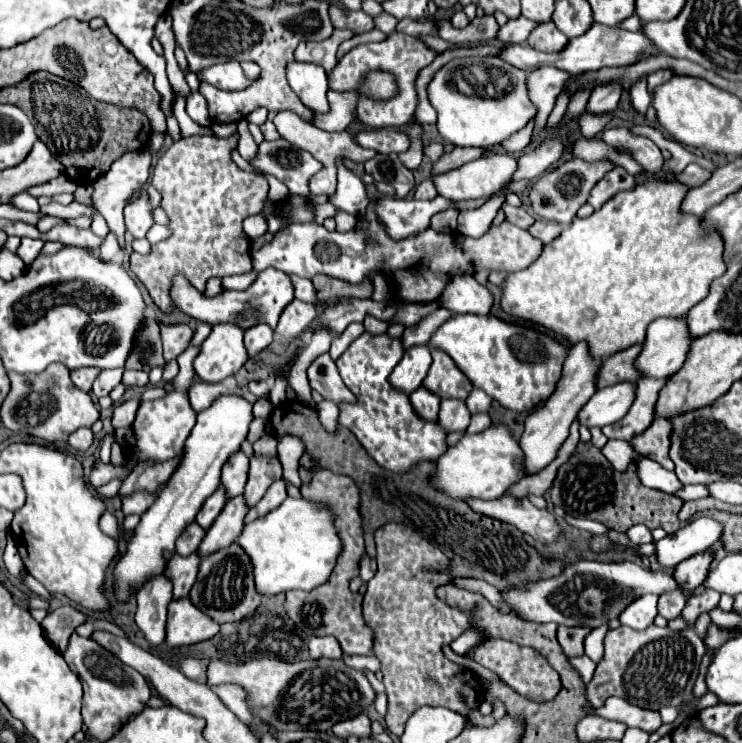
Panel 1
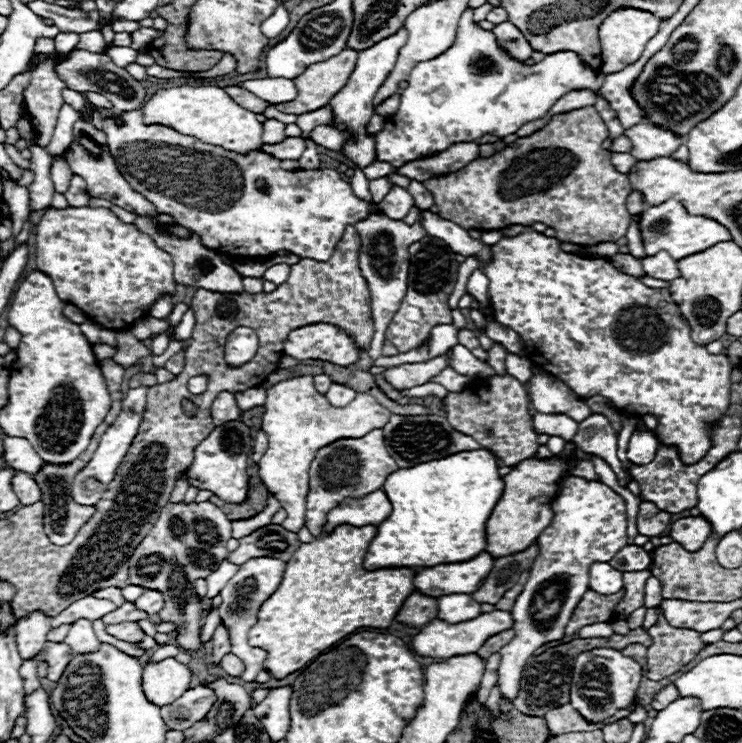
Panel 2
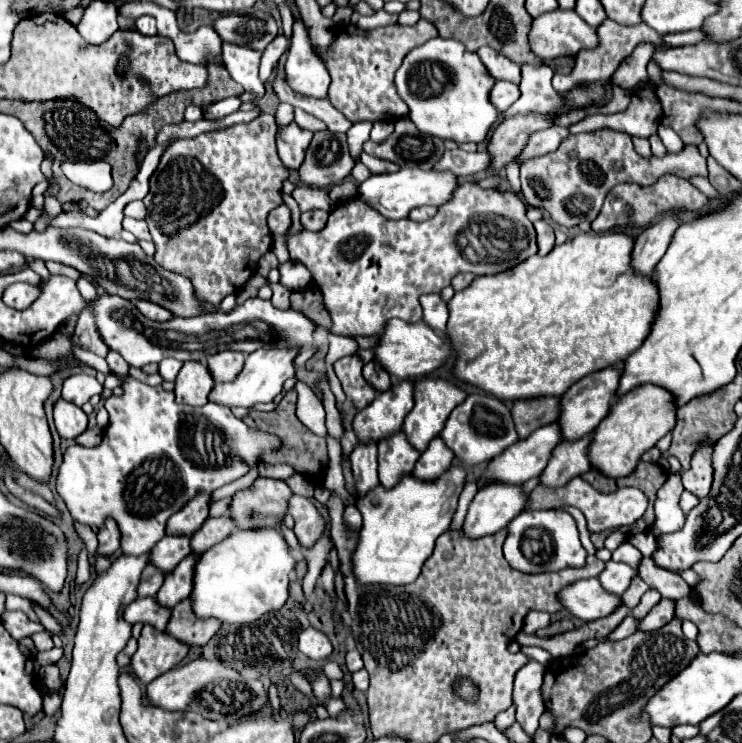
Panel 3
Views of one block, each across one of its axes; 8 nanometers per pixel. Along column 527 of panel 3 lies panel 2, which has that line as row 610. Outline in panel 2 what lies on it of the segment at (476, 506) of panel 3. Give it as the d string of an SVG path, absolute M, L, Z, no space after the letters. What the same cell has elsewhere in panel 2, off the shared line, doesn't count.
M494 610L488 614L480 614L474 620L468 622L460 622L460 624L448 624L444 620L432 620L430 624L426 624L414 638L412 638L412 648L420 654L420 656L432 656L432 658L448 658L454 654L472 654L478 652L478 648L494 634L504 632L508 628L512 628L514 620L512 614L506 610Z

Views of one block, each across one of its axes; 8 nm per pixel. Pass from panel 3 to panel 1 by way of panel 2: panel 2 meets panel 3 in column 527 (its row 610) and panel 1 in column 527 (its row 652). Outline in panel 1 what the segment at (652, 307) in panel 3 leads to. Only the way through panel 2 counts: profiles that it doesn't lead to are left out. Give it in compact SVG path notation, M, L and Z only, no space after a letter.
M652 176L632 190L618 192L592 216L576 218L552 244L544 246L536 262L508 274L502 294L504 312L518 320L540 324L566 338L568 344L588 340L590 352L596 358L632 344L642 344L648 324L660 316L686 316L688 310L708 294L710 282L726 272L720 234L706 232L702 228L702 216L682 212L682 200L688 190L690 186L678 180Z

